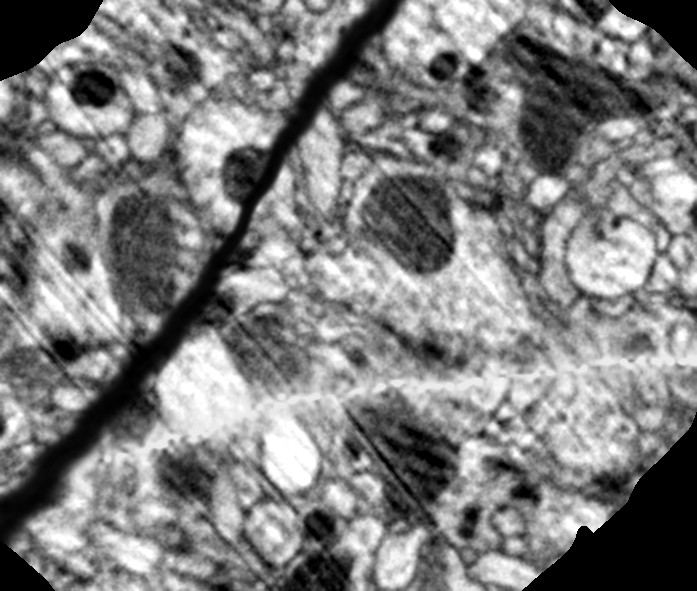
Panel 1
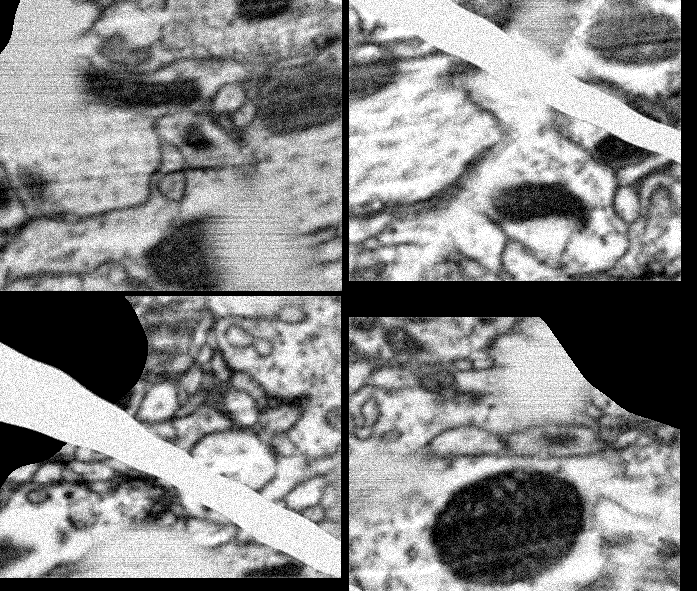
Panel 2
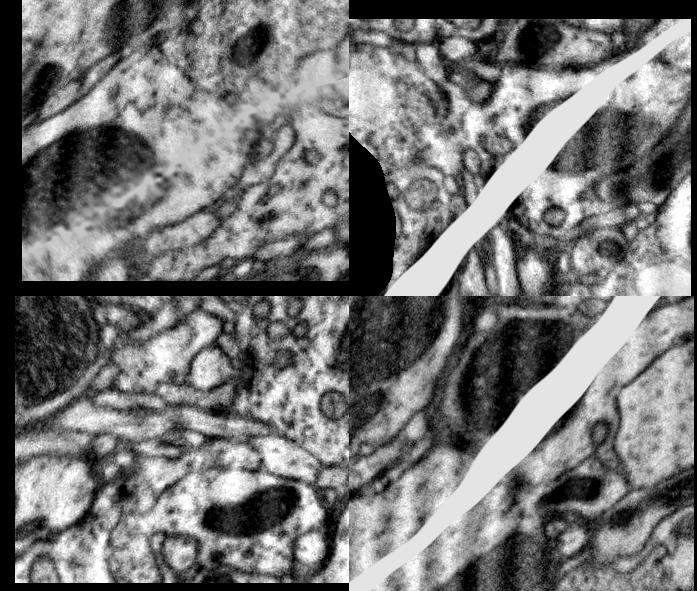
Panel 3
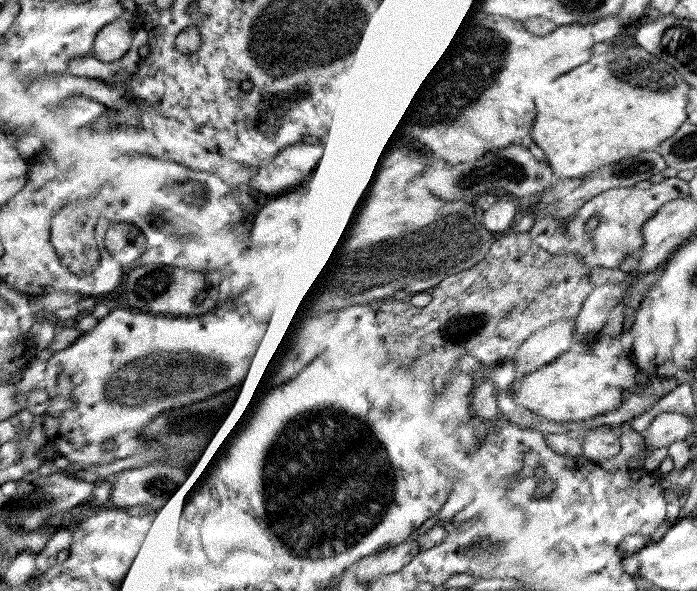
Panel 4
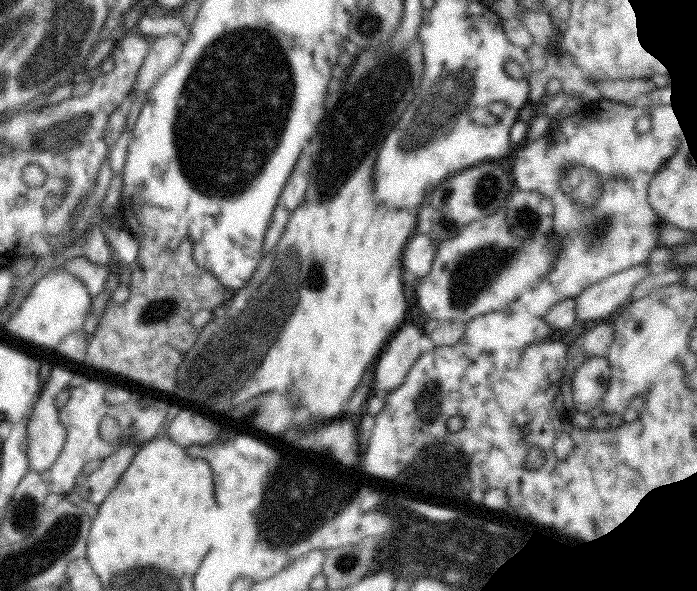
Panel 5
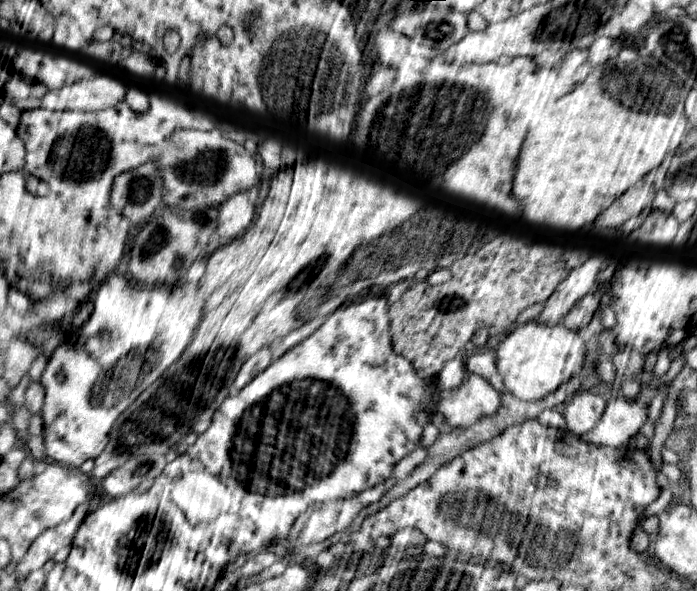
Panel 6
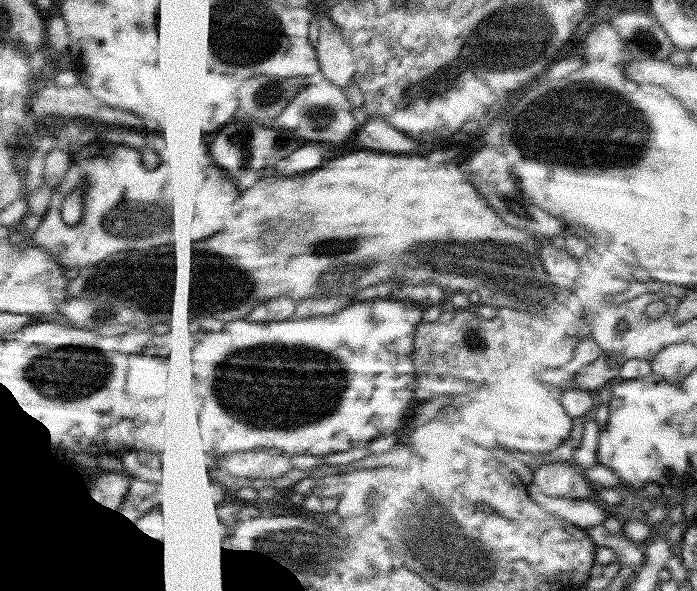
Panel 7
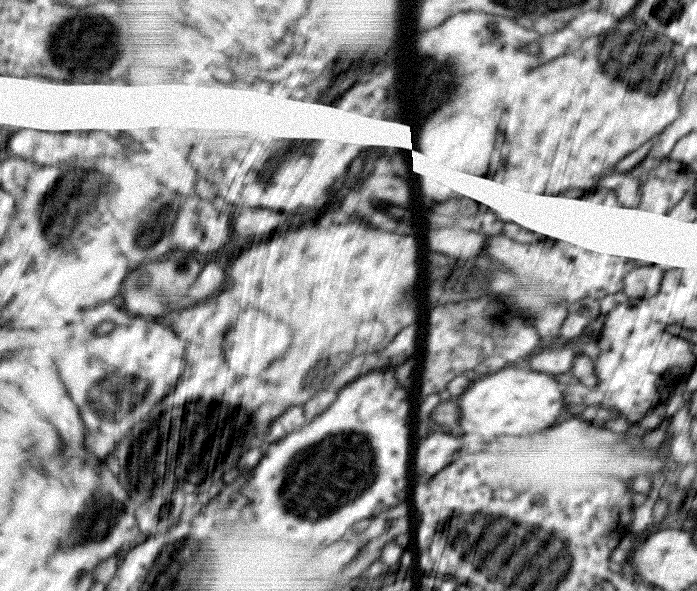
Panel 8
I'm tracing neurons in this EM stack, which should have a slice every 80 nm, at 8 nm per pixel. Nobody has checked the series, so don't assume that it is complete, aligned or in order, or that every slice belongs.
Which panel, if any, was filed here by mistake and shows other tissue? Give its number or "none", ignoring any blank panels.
1

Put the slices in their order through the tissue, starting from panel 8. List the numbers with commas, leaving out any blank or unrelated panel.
8, 7, 6, 5, 4, 3, 2

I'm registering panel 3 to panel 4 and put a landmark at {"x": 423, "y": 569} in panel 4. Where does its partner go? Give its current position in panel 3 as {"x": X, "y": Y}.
{"x": 218, "y": 246}

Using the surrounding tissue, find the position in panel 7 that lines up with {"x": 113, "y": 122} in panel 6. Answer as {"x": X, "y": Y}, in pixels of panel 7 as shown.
{"x": 288, "y": 24}

